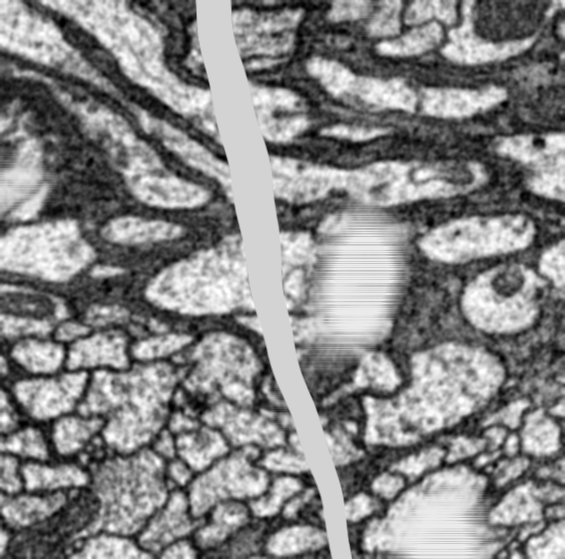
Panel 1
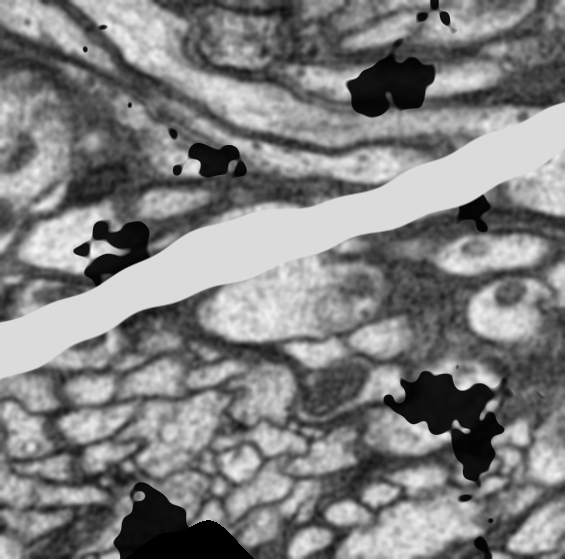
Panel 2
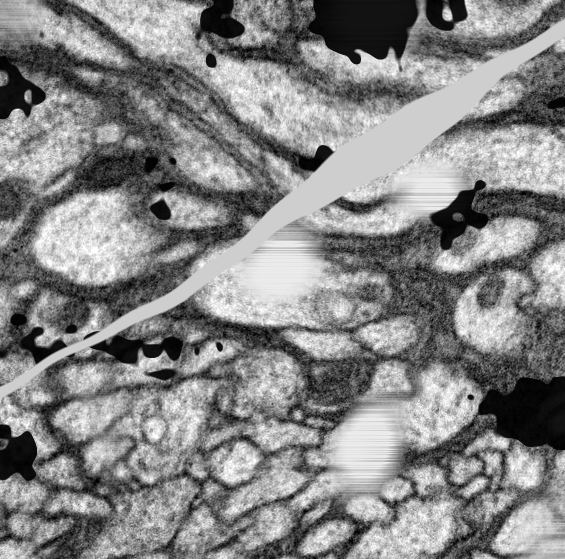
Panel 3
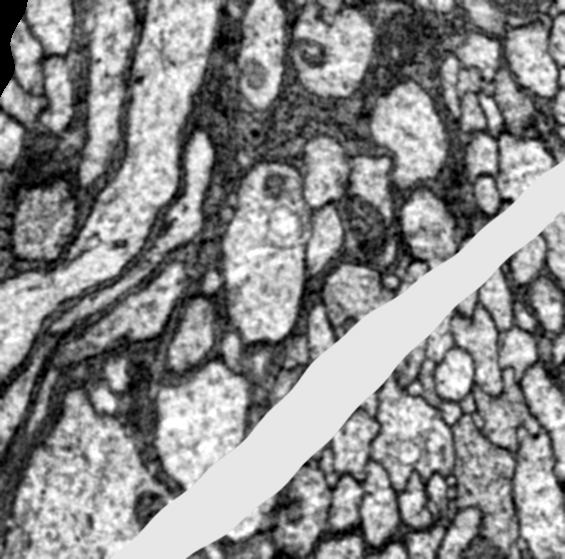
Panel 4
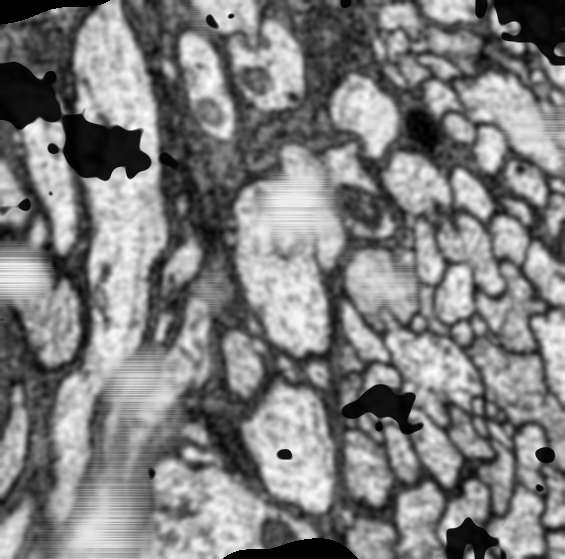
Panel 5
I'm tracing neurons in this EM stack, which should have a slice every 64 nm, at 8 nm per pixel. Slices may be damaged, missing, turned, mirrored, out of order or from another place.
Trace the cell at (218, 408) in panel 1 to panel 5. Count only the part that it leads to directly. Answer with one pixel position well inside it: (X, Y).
(431, 265)

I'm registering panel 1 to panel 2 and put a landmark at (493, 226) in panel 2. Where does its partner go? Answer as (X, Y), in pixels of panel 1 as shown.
(486, 208)

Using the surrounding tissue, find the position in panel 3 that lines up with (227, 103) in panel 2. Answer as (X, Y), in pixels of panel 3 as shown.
(231, 92)

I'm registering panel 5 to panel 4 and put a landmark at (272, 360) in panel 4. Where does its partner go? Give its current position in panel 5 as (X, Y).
(330, 377)

